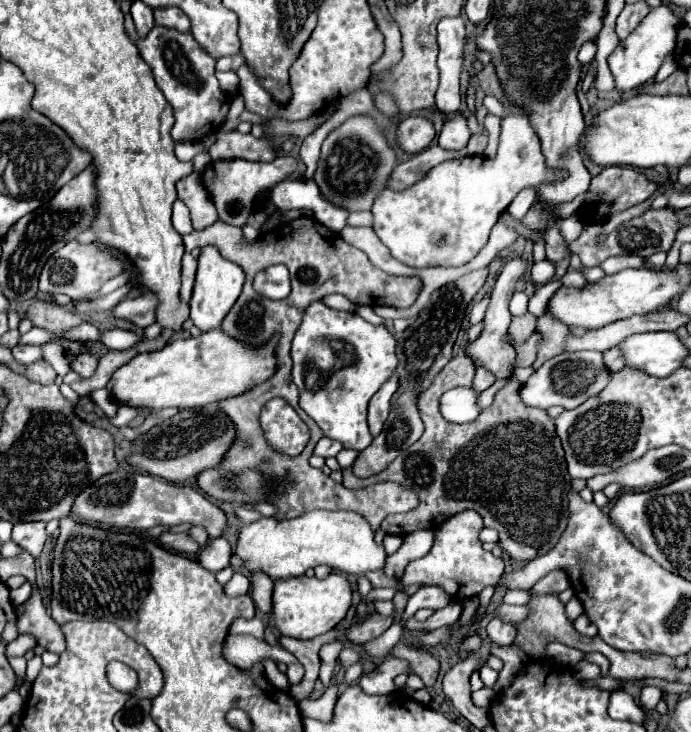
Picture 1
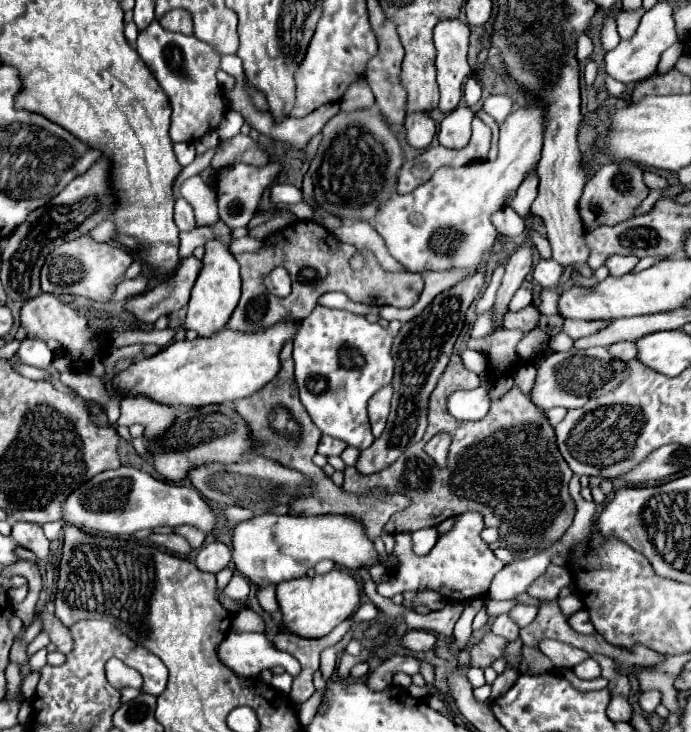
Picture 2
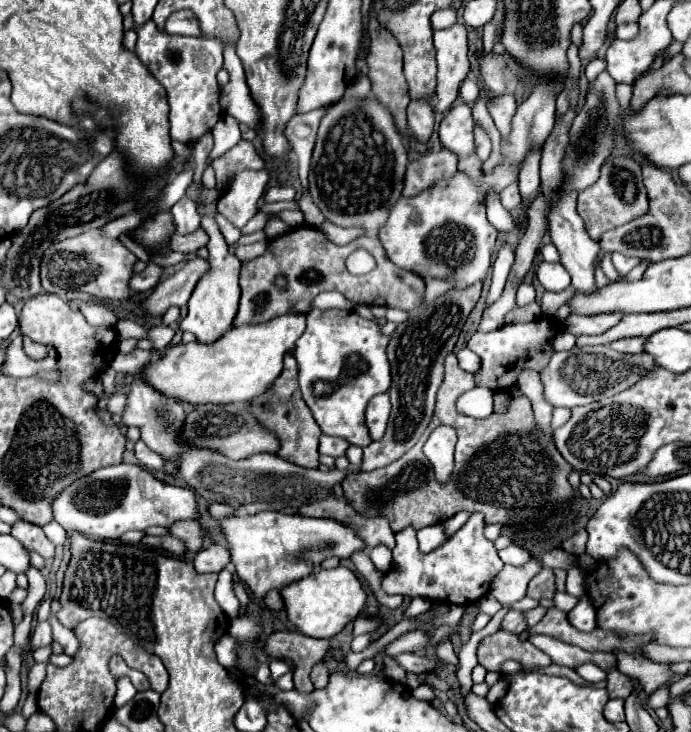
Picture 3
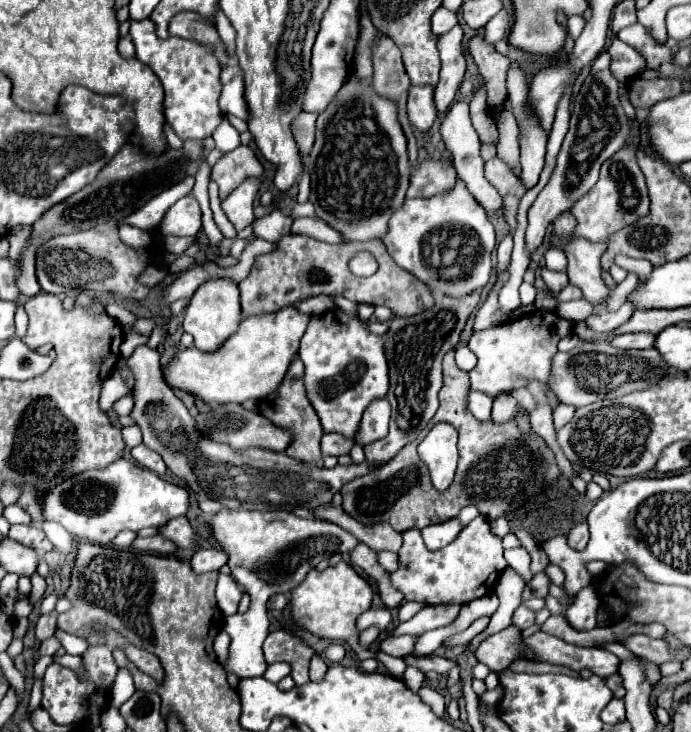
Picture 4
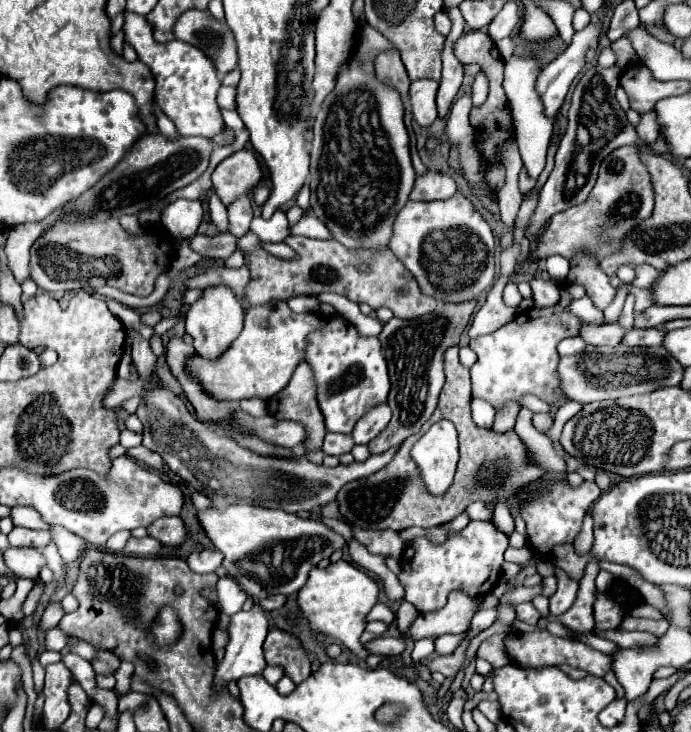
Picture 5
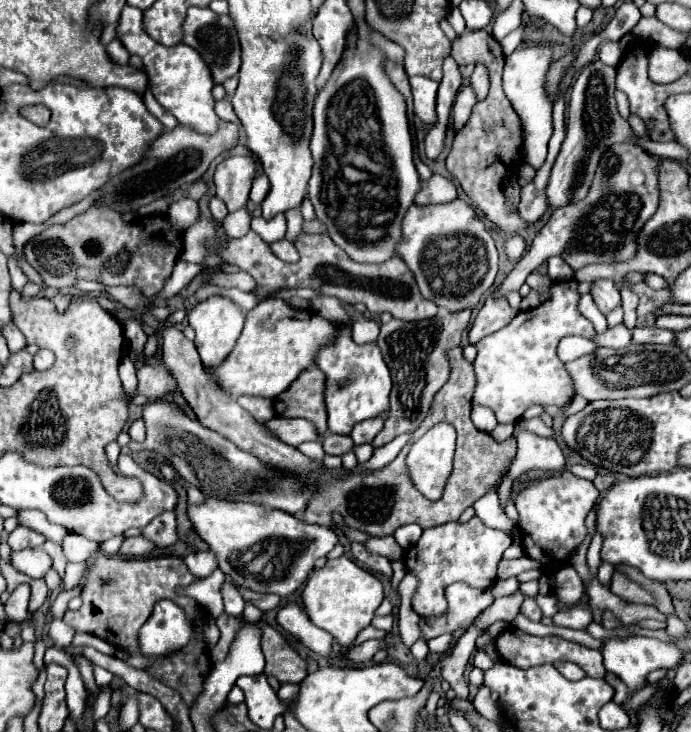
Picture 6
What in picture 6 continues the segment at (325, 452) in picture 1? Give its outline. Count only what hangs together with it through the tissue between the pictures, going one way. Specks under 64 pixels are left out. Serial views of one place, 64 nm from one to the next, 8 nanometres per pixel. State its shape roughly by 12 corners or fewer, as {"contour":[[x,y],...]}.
{"contour":[[324,436],[324,452],[342,456],[354,448],[350,436]]}

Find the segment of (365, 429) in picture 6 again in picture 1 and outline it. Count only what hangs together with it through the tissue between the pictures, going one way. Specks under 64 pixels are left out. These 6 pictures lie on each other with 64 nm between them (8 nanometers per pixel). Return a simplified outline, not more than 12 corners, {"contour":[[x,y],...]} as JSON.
{"contour":[[394,374],[368,404],[370,434],[378,436],[388,412],[390,398],[398,390]]}

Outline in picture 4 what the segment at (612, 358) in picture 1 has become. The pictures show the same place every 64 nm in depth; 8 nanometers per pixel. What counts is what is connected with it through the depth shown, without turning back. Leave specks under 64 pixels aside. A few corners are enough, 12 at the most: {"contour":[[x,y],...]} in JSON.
{"contour":[[620,334],[612,340],[616,348],[652,348],[656,334]]}

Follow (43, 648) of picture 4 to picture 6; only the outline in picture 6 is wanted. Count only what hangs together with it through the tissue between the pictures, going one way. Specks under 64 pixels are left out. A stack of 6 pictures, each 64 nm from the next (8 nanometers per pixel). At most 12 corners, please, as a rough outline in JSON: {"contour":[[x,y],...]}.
{"contour":[[62,618],[50,624],[50,638],[58,648],[72,642],[76,630]]}

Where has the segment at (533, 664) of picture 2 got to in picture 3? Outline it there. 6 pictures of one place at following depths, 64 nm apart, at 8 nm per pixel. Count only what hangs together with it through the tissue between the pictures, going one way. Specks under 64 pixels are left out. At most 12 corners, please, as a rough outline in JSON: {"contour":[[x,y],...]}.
{"contour":[[510,632],[480,642],[478,663],[500,672],[506,660],[526,672],[552,664],[544,652]]}

